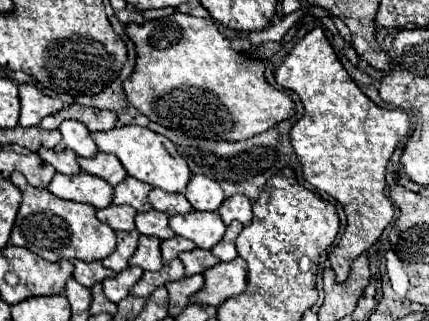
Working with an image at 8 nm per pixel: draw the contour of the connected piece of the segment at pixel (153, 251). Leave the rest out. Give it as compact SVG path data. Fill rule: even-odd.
M141 236L139 238L139 248L131 256L129 266L139 266L139 268L151 270L151 272L157 272L159 268L163 268L163 258L161 258L159 244L161 244L161 240L155 238L155 236Z

